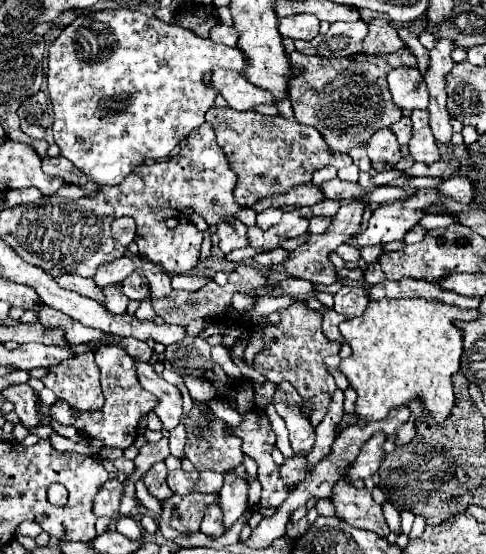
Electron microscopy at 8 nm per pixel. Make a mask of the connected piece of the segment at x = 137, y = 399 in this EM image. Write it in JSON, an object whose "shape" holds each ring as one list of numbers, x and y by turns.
{"shape":[[104,344,100,346,96,352,96,364,100,366,100,382,102,382,102,390,104,390,104,398,106,404,100,412,84,412,82,416,74,416,72,408,68,408,68,404,56,402,50,412,52,416,60,422,60,424,72,424,76,426,86,438,98,438,102,440,106,446,116,446,116,448,128,448,132,446,132,442,136,440,136,430,138,430,138,420,156,408,158,398,150,392,146,392,136,376,136,366,134,360,118,346,114,344]]}

